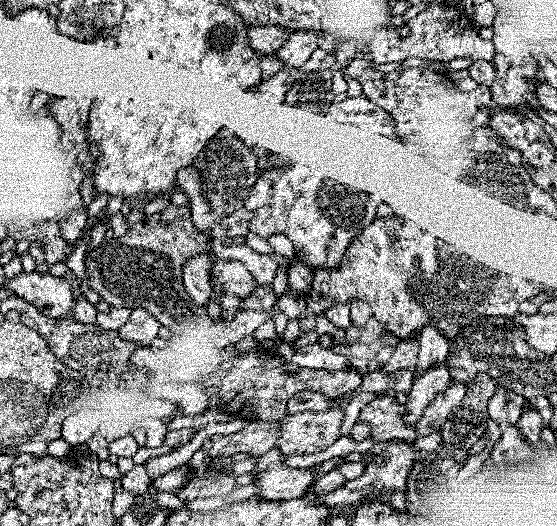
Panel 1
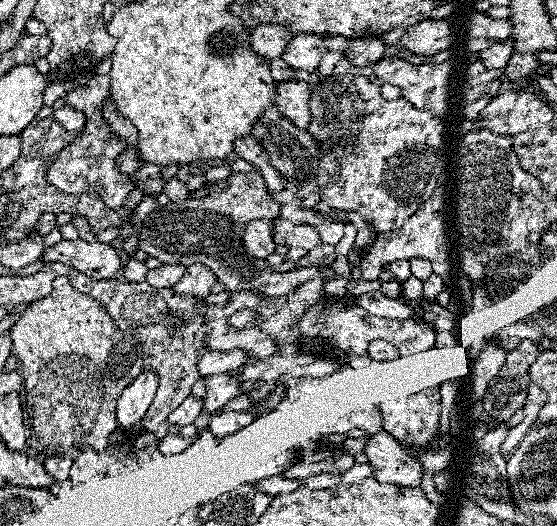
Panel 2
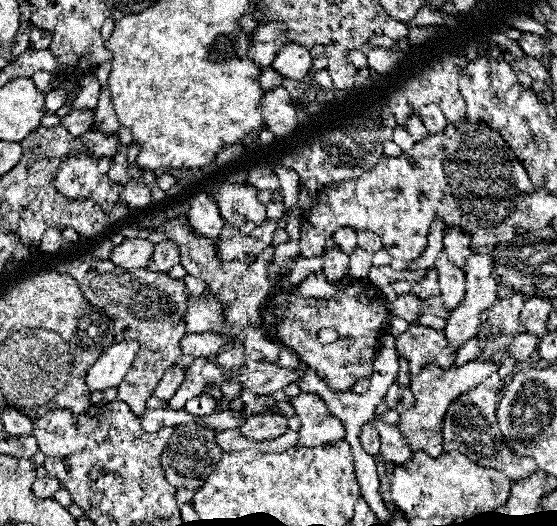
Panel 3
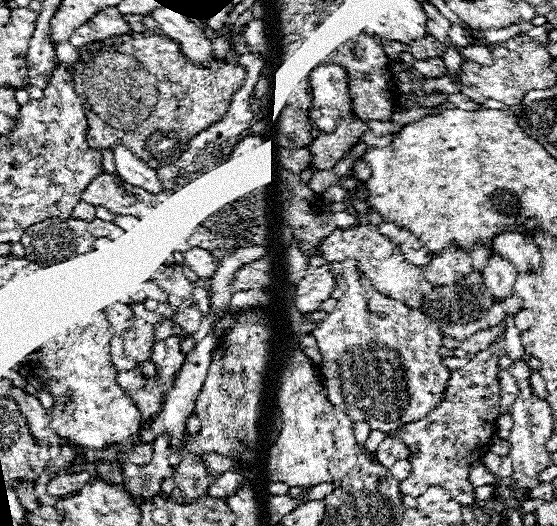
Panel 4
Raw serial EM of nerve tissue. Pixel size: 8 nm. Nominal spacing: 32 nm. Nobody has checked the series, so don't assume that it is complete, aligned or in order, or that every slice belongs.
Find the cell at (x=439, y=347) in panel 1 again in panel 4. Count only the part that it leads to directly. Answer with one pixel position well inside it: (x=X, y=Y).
(x=307, y=518)

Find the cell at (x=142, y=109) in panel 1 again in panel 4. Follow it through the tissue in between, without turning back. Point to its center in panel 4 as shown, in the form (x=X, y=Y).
(x=465, y=171)

